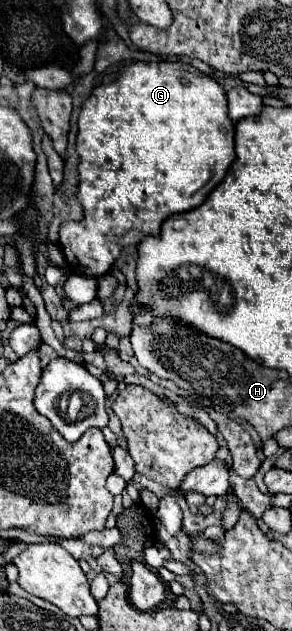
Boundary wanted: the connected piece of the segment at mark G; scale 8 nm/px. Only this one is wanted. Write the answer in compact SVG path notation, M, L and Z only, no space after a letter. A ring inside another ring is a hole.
M135 62L127 66L125 70L121 70L117 82L109 86L99 86L93 90L93 94L83 102L83 108L79 114L79 134L77 134L77 152L81 156L79 198L83 204L84 217L79 222L70 221L62 224L59 231L59 245L72 272L84 276L103 276L105 272L109 272L109 268L119 258L125 246L131 246L131 244L137 246L143 236L159 234L161 220L165 220L171 214L181 214L191 208L197 208L207 198L207 194L223 180L227 168L235 160L235 124L229 118L225 96L227 92L223 90L223 86L219 86L213 78L205 74L197 74L193 66L183 64L183 62L157 62L157 64Z

